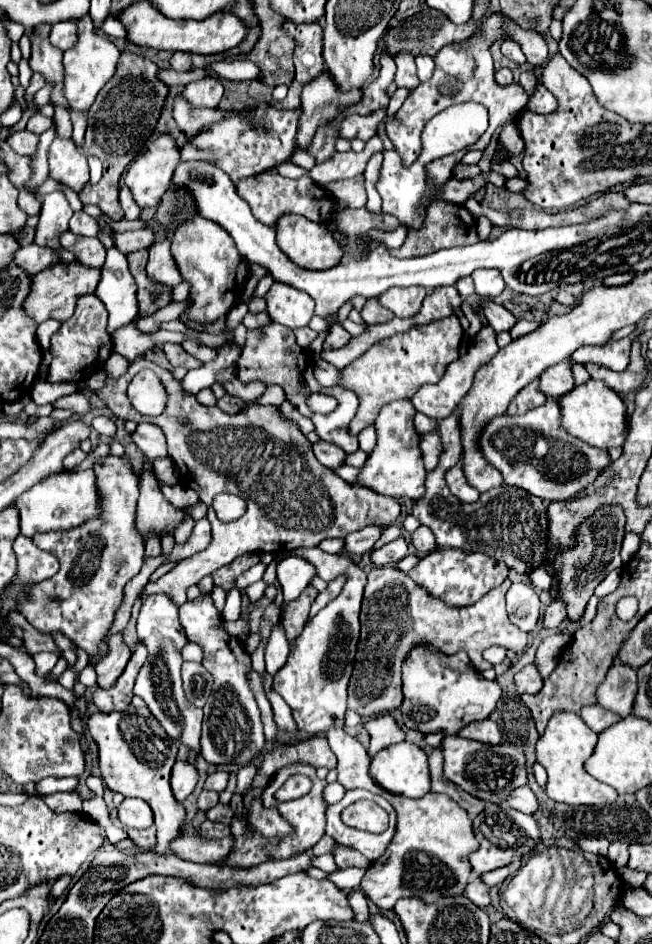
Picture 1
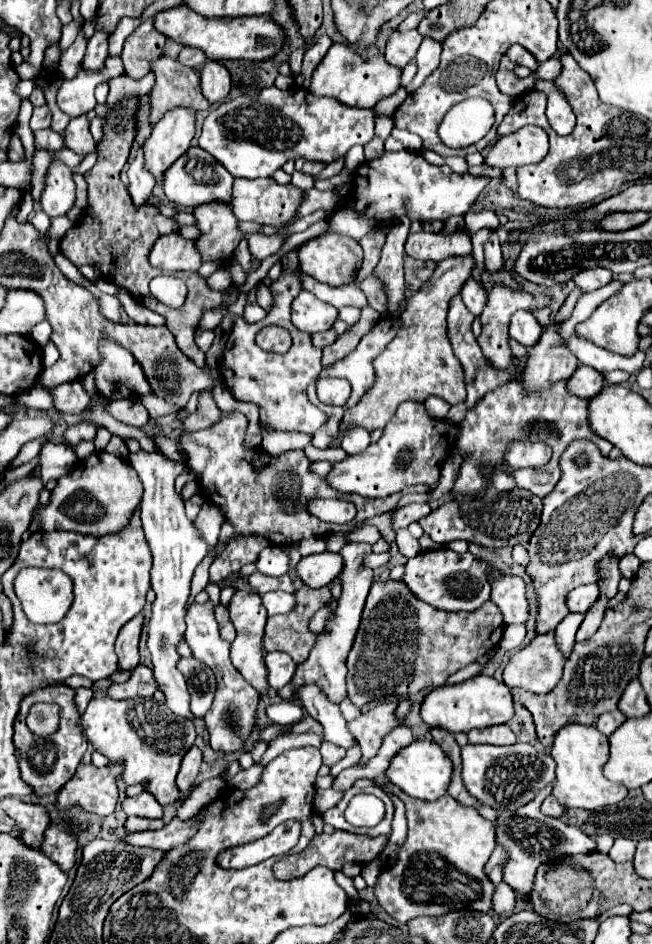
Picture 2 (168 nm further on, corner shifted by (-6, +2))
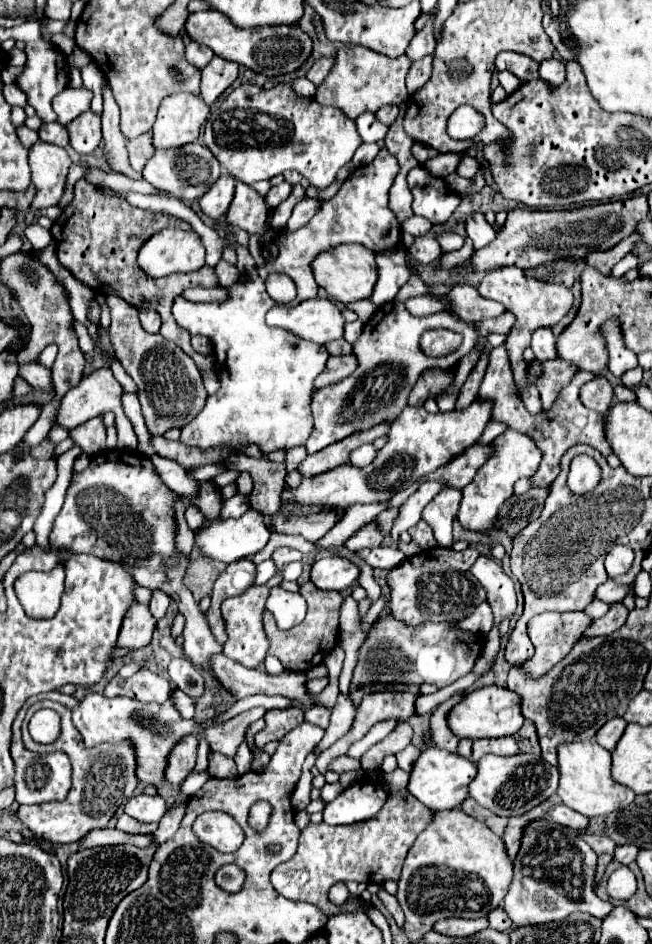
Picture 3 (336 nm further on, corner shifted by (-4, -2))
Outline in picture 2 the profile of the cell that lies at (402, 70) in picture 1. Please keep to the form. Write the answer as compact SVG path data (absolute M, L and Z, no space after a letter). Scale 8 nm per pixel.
M394 30L386 46L386 62L396 68L406 68L406 64L410 64L416 58L420 42L422 42L422 36L416 30L410 30L404 34Z

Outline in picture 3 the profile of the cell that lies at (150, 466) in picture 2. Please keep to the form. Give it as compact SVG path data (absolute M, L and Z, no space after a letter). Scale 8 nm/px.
M250 508L238 520L224 520L196 532L196 546L222 562L254 558L270 540L260 512Z

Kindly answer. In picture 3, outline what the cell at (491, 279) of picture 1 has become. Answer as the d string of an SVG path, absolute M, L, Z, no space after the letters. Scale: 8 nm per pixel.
M478 212L470 214L464 224L466 224L466 234L468 234L468 238L474 242L474 250L480 250L480 248L488 246L488 244L496 238L494 228L486 222L484 214L478 214Z

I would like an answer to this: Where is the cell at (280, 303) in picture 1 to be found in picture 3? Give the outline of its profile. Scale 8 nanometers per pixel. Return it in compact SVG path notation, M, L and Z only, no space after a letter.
M312 298L294 308L276 306L266 314L268 326L280 326L296 336L312 340L316 344L326 344L344 336L342 312L336 304L326 298Z

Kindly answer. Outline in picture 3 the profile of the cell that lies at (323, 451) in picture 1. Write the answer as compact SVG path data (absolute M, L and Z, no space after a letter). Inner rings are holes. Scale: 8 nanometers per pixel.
M386 302L378 306L376 314L364 324L364 330L360 338L354 342L354 354L358 358L358 368L342 382L314 390L312 396L312 418L314 428L310 432L310 438L306 440L308 454L314 454L338 440L344 440L356 432L370 430L382 422L394 422L400 412L406 408L406 400L418 382L418 376L424 370L440 368L450 370L458 364L462 356L466 356L480 338L486 338L492 332L508 334L514 326L516 318L512 312L504 312L498 318L488 318L480 322L466 322L456 316L450 316L446 312L432 314L432 316L412 316L404 302ZM432 328L448 328L458 334L462 334L462 346L444 358L428 358L422 354L418 340L422 332ZM360 344L360 346L358 346Z

